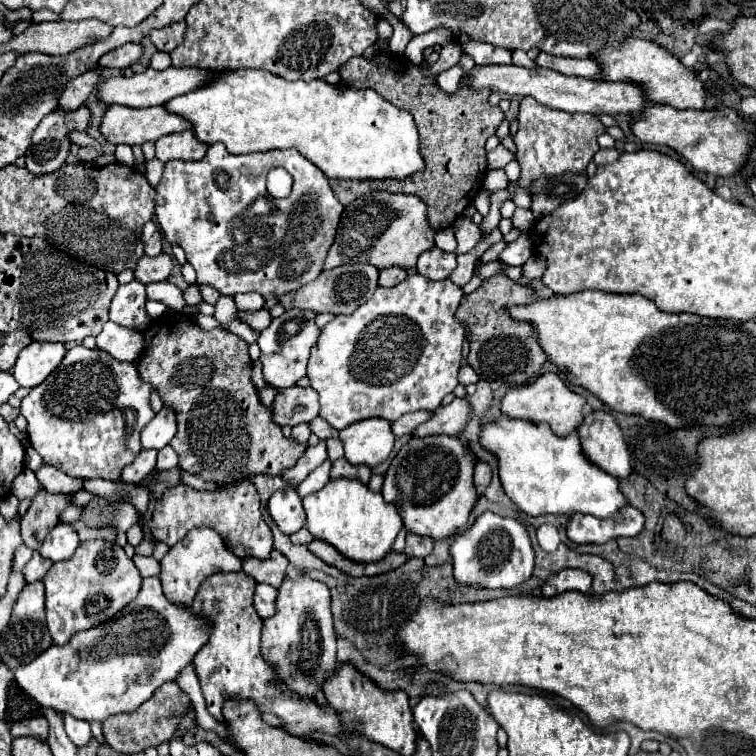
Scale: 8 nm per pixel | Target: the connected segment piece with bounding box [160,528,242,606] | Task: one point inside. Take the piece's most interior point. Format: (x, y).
(202, 553)

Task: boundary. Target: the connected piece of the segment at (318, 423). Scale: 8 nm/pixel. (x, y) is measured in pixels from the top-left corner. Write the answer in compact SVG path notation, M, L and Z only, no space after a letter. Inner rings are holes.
M316 416L316 418L310 422L310 430L312 430L320 440L328 440L328 438L338 436L338 430L330 428L330 424L326 424L326 420L322 420L320 416Z

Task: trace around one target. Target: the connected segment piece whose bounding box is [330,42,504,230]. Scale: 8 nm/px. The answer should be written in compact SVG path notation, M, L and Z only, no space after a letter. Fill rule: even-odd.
M448 42L440 50L440 60L426 70L418 64L410 64L406 56L394 52L376 52L372 58L354 56L338 68L344 84L352 88L372 88L390 104L408 110L418 126L420 152L426 158L426 168L418 176L406 176L406 180L330 180L330 186L338 200L348 206L358 196L372 190L386 190L394 194L416 194L428 206L428 220L434 230L444 230L456 222L458 216L472 204L480 192L480 184L486 176L486 140L504 120L504 112L498 106L488 104L490 92L470 92L470 88L458 88L456 94L444 92L436 78L440 72L460 62L462 48L456 42Z

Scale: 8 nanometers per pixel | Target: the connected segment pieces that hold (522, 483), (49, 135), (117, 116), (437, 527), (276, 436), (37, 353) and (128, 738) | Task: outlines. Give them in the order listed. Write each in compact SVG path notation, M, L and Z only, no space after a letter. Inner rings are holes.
M500 416L498 420L486 422L480 426L480 444L488 452L498 458L498 476L506 496L526 514L540 516L540 514L566 514L572 516L574 512L592 514L596 518L616 518L620 508L626 506L626 498L618 490L618 480L598 466L594 466L580 450L580 438L572 432L566 438L556 436L548 424L534 424L528 420L516 420L508 416Z
M78 108L76 112L50 112L34 130L32 144L26 150L26 168L34 176L44 176L58 170L70 152L68 130L86 132L90 120L88 108Z
M110 106L100 122L100 134L112 144L144 144L154 142L160 136L184 132L192 124L182 116L166 112L164 106L152 108L126 108L126 106Z
M410 438L410 442L392 458L390 468L384 474L382 496L398 508L408 532L430 536L432 540L448 538L466 524L476 504L478 494L472 482L474 464L474 454L458 438Z
M166 312L150 324L150 332L144 332L146 348L136 362L138 374L148 382L162 398L164 406L170 406L176 412L178 432L172 438L170 446L180 456L180 468L198 474L204 480L214 480L220 484L234 484L246 476L266 474L280 476L284 470L290 470L296 460L304 454L306 446L286 438L282 430L270 420L270 408L262 406L258 392L250 380L250 356L248 344L222 328L202 330L192 324L192 318L182 312Z
M32 342L20 352L12 374L20 386L34 388L46 380L64 354L66 348L60 342Z
M164 684L158 692L154 692L154 696L142 704L142 708L138 708L134 714L120 714L120 716L110 716L104 724L102 724L102 730L104 730L104 736L108 740L108 744L116 750L116 752L122 752L122 754L136 754L136 752L142 752L150 746L158 746L162 742L168 742L178 724L180 724L180 718L186 714L186 708L188 708L188 694L180 690L178 684Z

